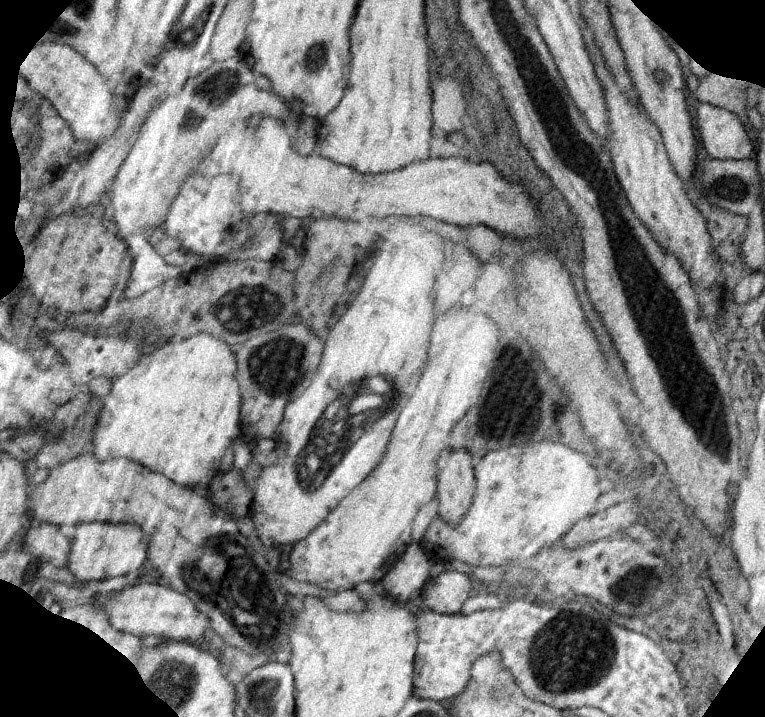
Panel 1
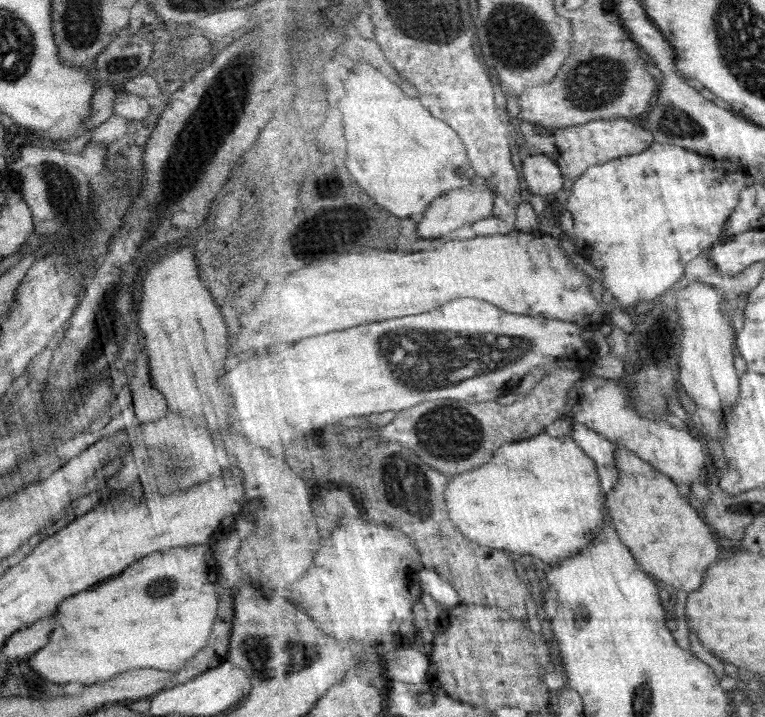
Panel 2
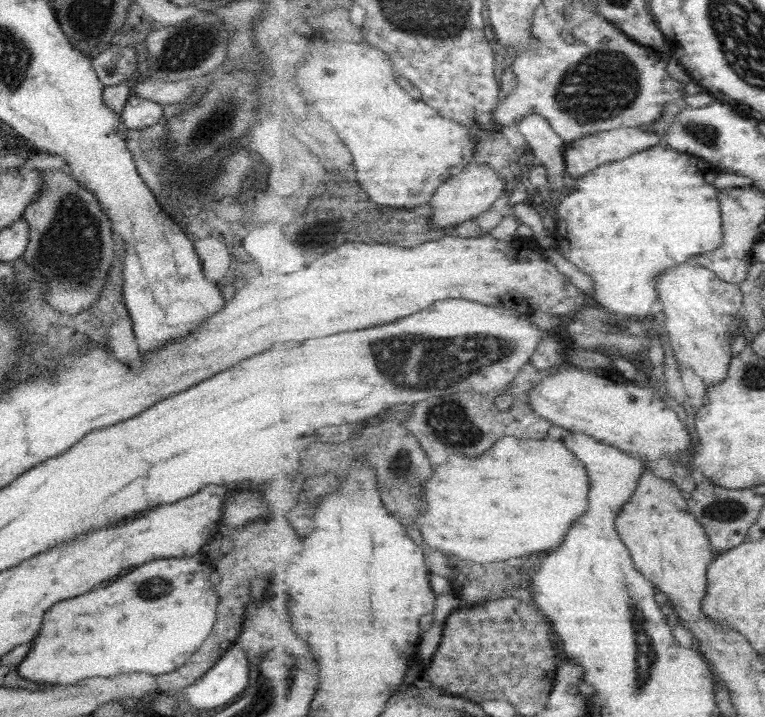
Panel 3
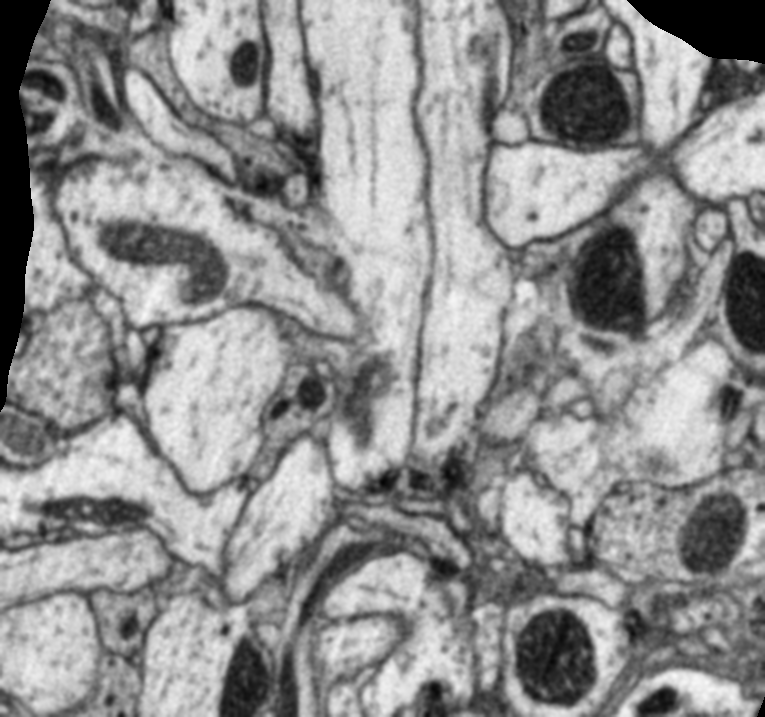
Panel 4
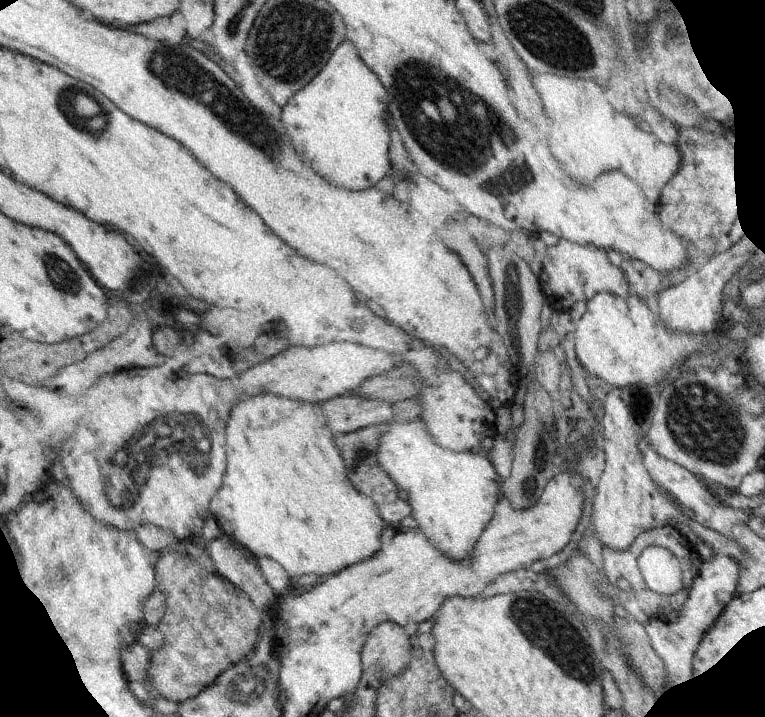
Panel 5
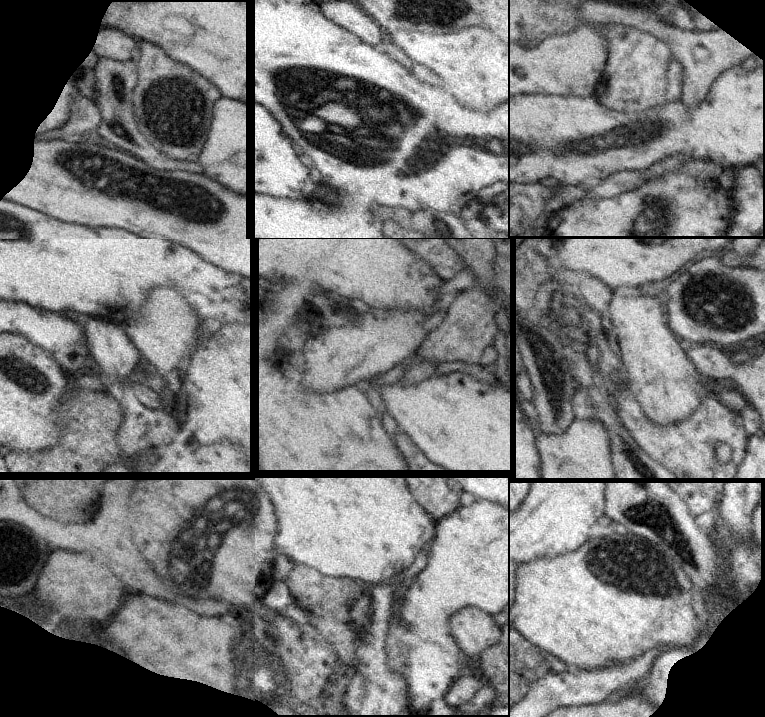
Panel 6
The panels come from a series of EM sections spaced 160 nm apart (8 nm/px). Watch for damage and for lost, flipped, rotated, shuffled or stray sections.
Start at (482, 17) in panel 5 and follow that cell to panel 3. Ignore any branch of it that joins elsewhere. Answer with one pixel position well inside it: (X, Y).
(137, 114)

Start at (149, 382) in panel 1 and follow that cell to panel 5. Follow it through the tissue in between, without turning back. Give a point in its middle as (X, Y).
(286, 499)

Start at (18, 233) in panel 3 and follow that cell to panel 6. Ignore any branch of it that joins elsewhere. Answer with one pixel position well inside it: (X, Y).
(113, 44)

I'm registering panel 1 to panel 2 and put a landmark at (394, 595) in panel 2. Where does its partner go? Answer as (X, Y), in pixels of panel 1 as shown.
(181, 234)

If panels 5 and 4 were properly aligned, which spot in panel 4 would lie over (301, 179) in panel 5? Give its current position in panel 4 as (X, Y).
(478, 190)

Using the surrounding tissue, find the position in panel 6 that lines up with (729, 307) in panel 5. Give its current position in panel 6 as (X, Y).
(697, 171)

